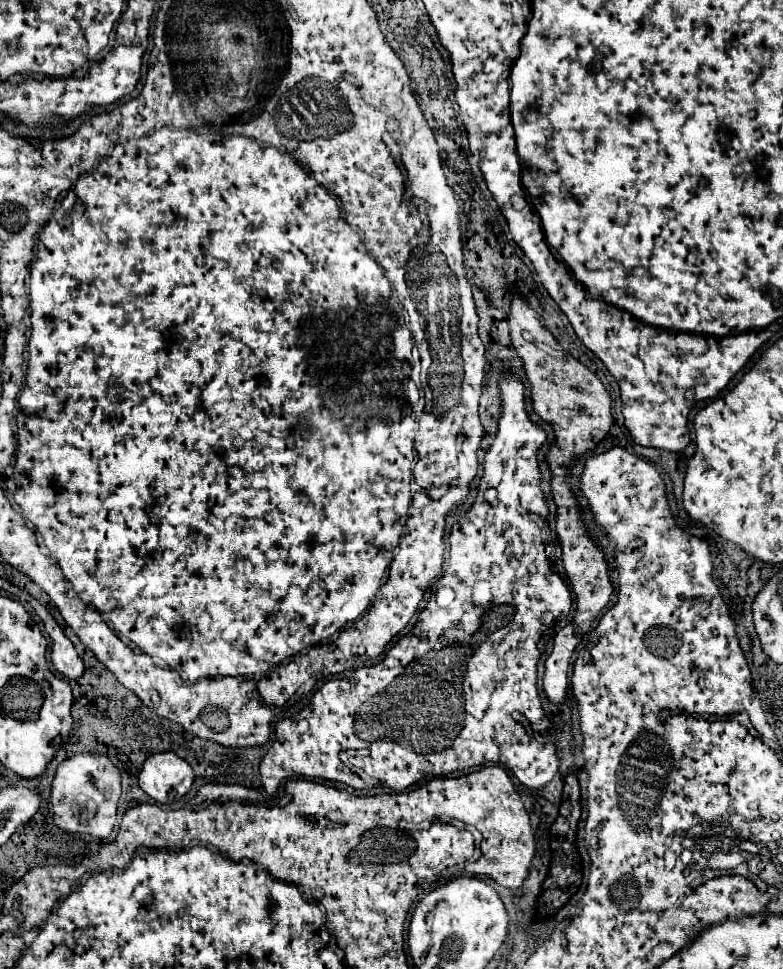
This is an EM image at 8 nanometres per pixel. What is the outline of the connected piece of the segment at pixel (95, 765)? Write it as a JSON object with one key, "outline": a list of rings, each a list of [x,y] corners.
{"outline":[[[78,753],[58,765],[50,803],[54,807],[54,823],[70,833],[88,833],[98,839],[110,837],[116,823],[116,805],[120,799],[120,771],[102,753]]]}

